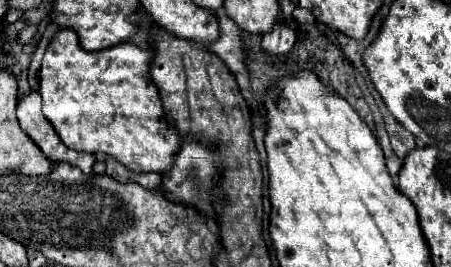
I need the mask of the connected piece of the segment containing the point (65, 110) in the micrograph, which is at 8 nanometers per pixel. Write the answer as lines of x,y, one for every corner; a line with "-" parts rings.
60,30
46,48
40,68
42,112
62,138
62,142
76,152
102,152
116,158
124,168
136,174
156,172
166,174
174,162
174,146
164,142
164,120
160,110
160,96
152,82
148,82
148,64
152,50
142,50
136,44
122,42
100,52
86,52
76,44
72,30

